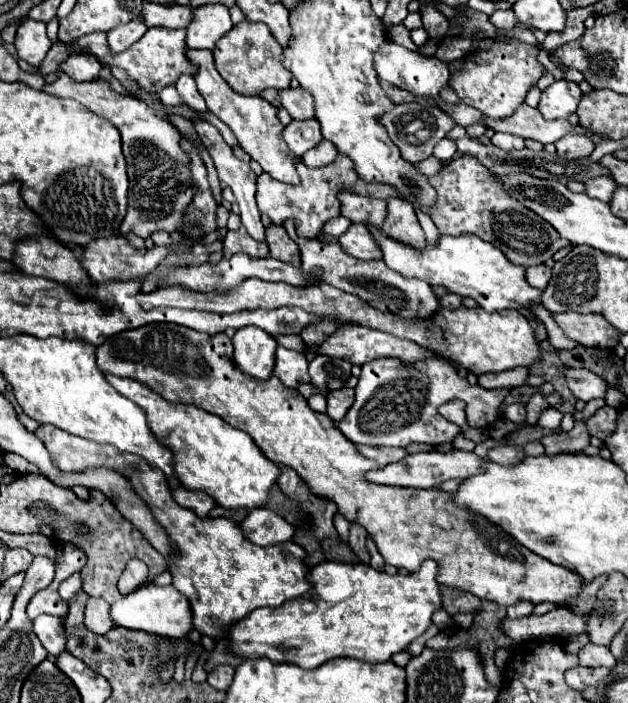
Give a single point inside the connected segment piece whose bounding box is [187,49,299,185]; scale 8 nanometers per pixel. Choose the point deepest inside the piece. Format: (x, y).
(254, 121)

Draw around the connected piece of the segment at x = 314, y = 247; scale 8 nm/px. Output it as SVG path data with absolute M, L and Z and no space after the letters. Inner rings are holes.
M287 221L285 229L287 229L289 237L295 239L295 243L301 249L301 269L313 271L313 269L321 267L321 275L317 277L319 283L329 283L345 293L353 293L353 295L361 297L363 301L381 301L389 307L389 311L395 317L407 319L407 321L415 321L415 319L431 321L435 317L435 313L441 309L439 297L433 293L433 287L427 281L407 279L407 277L399 275L397 271L391 271L381 259L361 261L361 259L349 257L347 253L343 253L343 249L339 249L339 243L321 243L319 239L301 239L295 233L293 221Z

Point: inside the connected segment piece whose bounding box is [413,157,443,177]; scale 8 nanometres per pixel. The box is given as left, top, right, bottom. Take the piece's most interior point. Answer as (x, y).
(430, 166)

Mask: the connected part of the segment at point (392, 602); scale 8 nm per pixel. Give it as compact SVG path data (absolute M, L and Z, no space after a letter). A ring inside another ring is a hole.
M433 559L421 563L421 569L407 575L387 575L383 571L373 569L363 563L337 563L323 561L309 571L309 579L313 589L293 601L287 601L277 609L255 609L249 617L235 623L229 629L231 651L241 657L269 657L275 663L293 663L303 669L315 669L329 659L337 657L353 657L367 663L389 661L391 655L405 651L413 639L423 635L435 611L441 609L441 593L439 583L435 581L439 573L439 565Z

